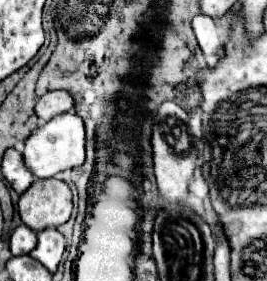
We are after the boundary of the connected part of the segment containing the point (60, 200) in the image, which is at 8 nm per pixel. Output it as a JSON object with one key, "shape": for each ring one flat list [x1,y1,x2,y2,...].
{"shape":[[35,180,31,188,37,190,27,190,19,198,19,214,25,226,29,226,33,232,41,232,45,228,57,228,69,220,73,208,71,190,63,180]]}

